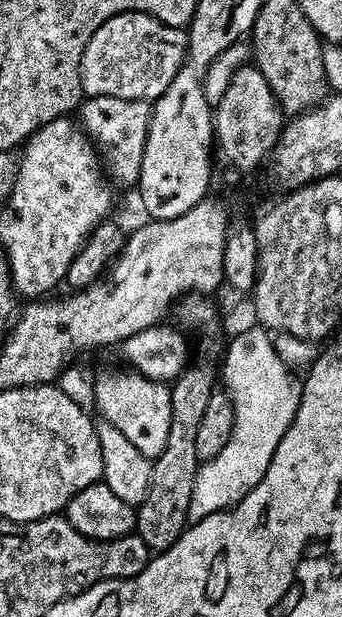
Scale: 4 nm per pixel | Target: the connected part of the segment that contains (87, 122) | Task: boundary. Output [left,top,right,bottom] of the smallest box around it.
[77,96,153,189]

